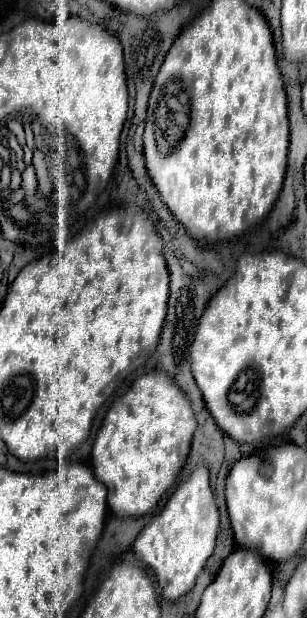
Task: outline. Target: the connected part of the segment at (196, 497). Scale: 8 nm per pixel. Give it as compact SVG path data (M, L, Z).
M200 464L184 482L176 486L162 512L138 534L134 540L134 554L156 572L162 596L174 602L194 586L196 576L214 552L216 534L218 508L208 484L208 468Z

